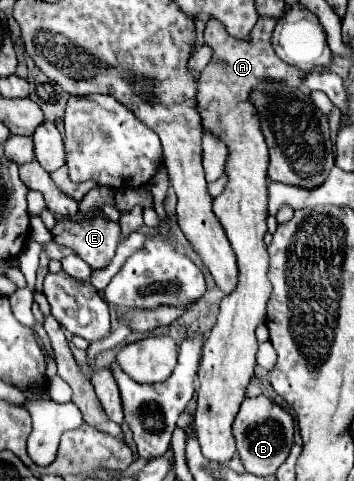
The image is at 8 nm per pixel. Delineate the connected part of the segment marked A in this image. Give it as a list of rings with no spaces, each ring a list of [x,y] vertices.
[[[259,16],[249,40],[237,40],[225,32],[219,20],[209,20],[205,28],[205,44],[211,46],[213,58],[201,72],[197,80],[197,112],[201,116],[203,132],[219,136],[229,154],[225,162],[227,186],[213,200],[213,212],[219,218],[239,264],[239,284],[233,294],[225,296],[221,302],[221,312],[217,316],[215,328],[209,332],[203,344],[203,360],[199,366],[199,388],[197,388],[197,412],[195,430],[201,452],[207,460],[225,464],[235,456],[233,440],[233,420],[245,400],[245,388],[255,374],[257,338],[255,328],[265,322],[265,304],[271,296],[271,284],[267,278],[269,254],[263,242],[267,232],[267,166],[269,148],[261,132],[261,118],[251,102],[251,94],[257,90],[261,80],[285,82],[289,88],[299,88],[301,82],[311,72],[301,72],[291,64],[279,60],[271,46],[271,34],[277,20]]]

